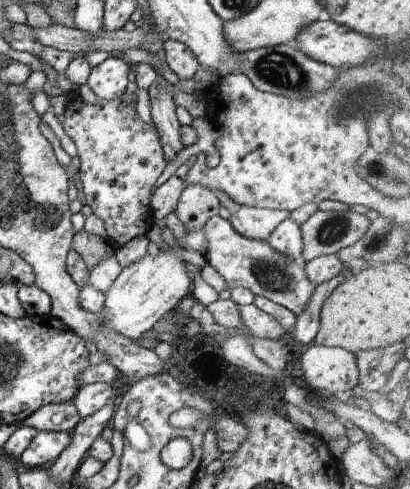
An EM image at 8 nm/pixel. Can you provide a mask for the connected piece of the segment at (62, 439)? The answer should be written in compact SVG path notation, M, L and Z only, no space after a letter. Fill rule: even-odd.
M38 431L19 460L29 468L42 466L46 462L56 460L71 440L71 433L66 431Z

